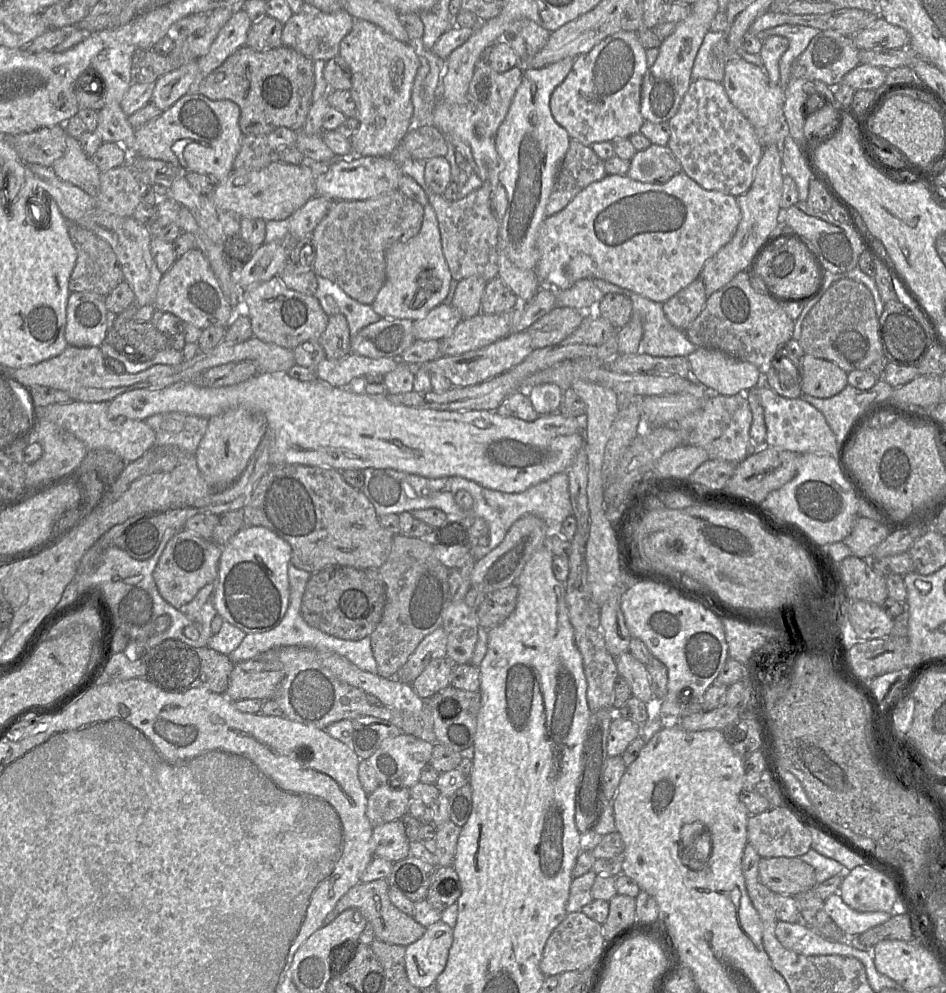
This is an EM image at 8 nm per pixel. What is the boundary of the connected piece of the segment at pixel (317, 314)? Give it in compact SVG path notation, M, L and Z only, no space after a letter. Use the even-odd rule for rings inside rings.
M274 277L241 291L242 310L251 321L253 336L259 340L294 350L306 341L318 341L325 331L329 316L314 295L305 295L287 288Z

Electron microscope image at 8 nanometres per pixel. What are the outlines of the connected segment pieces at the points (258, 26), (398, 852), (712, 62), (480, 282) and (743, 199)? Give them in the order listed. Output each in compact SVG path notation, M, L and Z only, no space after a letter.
M266 14L252 23L247 33L246 45L257 51L278 48L283 45L282 29L283 24Z
M401 819L374 827L372 843L373 857L394 863L410 855L409 840Z
M709 31L697 52L692 71L691 79L709 79L722 82L724 78L724 66L719 65L714 56L714 47L724 38L724 31Z
M475 276L458 282L451 305L460 312L463 319L481 313L481 302L486 283L483 278Z
M776 144L764 146L750 189L736 197L741 211L741 220L735 234L729 243L706 261L700 273L699 278L704 283L708 297L730 282L735 275L745 272L763 244L773 238L774 235L771 234L779 224L782 193L783 166L779 150Z

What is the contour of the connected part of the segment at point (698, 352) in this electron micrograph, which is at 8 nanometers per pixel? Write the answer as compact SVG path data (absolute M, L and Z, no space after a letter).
M697 347L687 356L691 368L691 374L698 383L702 384L712 394L733 396L739 393L746 393L757 387L765 387L766 375L761 374L758 368L750 362L734 358L724 352Z

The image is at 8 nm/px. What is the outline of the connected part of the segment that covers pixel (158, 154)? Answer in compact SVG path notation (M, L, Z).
M193 91L135 130L135 155L171 163L182 173L195 172L223 182L233 170L241 148L243 134L239 117L240 108L236 103L213 101Z

